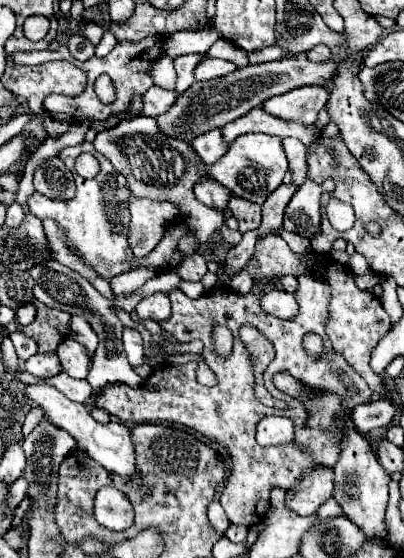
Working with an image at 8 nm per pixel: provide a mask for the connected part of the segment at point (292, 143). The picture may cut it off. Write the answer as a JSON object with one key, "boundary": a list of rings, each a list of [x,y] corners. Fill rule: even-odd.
{"boundary":[[[283,138],[283,148],[289,160],[291,184],[299,188],[307,178],[307,146],[297,138]]]}

